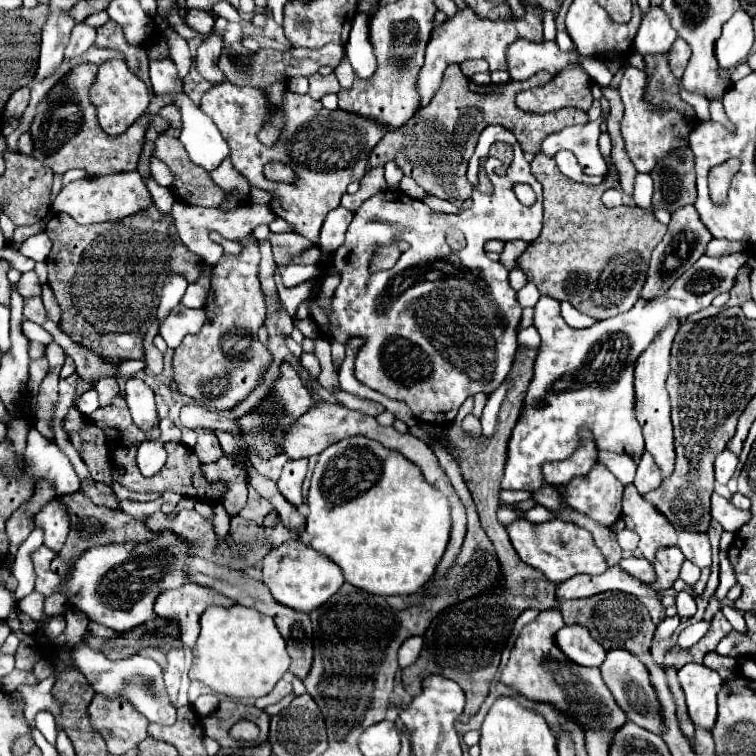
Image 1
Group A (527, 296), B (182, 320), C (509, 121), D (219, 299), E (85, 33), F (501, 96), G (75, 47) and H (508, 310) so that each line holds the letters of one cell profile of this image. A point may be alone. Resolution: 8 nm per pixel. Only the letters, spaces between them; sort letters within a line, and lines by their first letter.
A
B
C F
D
E G
H

